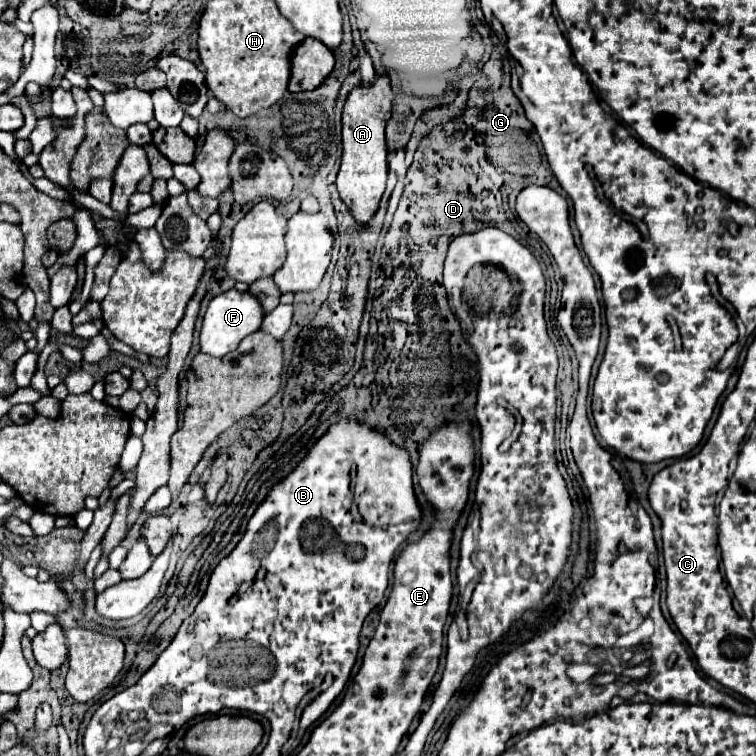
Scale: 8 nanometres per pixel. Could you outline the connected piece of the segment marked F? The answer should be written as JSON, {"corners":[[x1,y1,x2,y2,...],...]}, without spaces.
{"corners":[[228,290,218,294,202,320,202,330,200,330,200,352,202,354,210,354,210,356,224,356,232,350,236,350,236,346,240,344,242,338,246,338,248,334,256,332,262,324,262,306,260,302,248,294,248,292,238,292,238,290]]}

